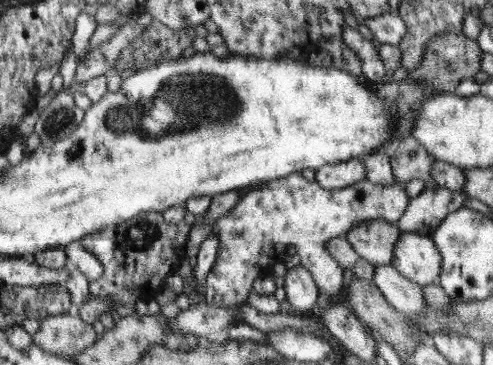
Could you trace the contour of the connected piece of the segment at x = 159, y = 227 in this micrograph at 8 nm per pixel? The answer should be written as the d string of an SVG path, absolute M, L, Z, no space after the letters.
M160 212L134 215L127 222L106 227L85 235L80 241L86 251L95 255L103 265L100 279L89 285L89 299L100 298L117 305L133 305L138 300L152 300L164 291L166 279L180 271L180 263L188 259L188 239L193 226L184 220L176 224L166 223Z

